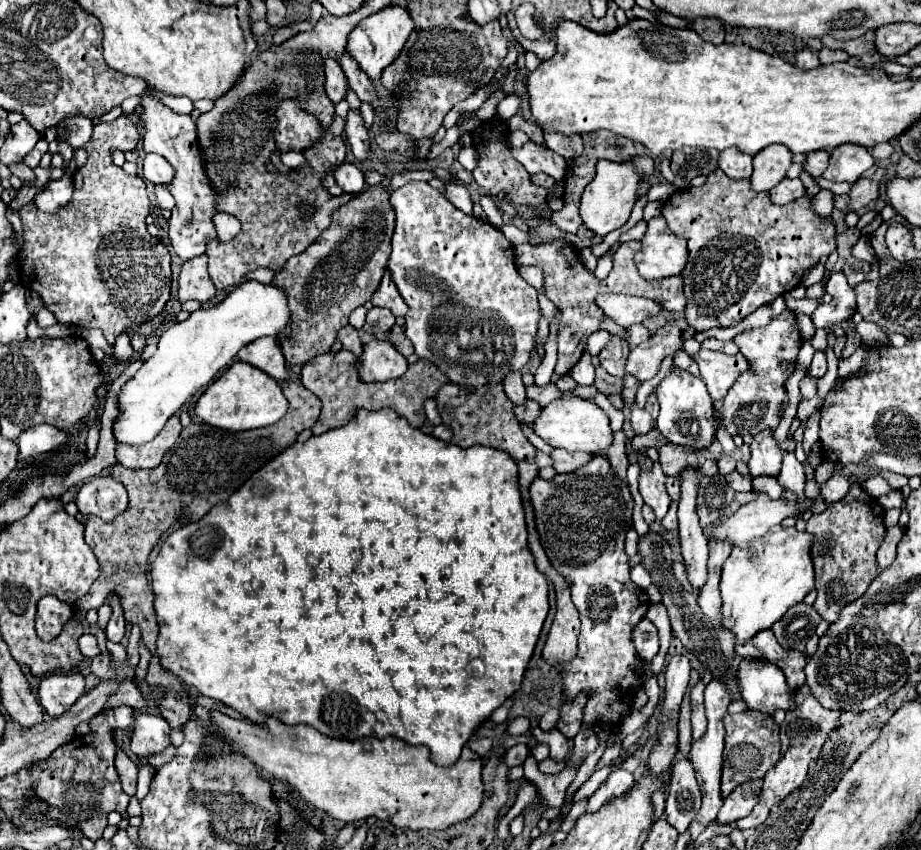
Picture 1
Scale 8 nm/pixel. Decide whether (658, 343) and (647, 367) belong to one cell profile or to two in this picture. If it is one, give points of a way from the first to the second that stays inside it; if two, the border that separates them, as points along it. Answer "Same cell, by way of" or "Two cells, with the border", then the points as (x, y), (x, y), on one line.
Same cell, by way of (656, 355)

